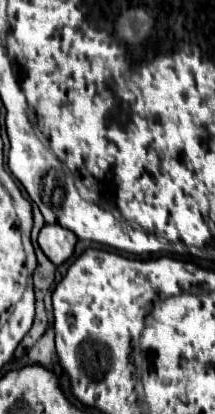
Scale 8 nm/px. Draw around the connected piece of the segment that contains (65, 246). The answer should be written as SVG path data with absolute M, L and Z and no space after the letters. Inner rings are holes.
M47 224L39 232L39 246L41 246L43 254L55 266L61 266L73 254L75 242L77 242L77 238L65 228L57 228L57 226Z

